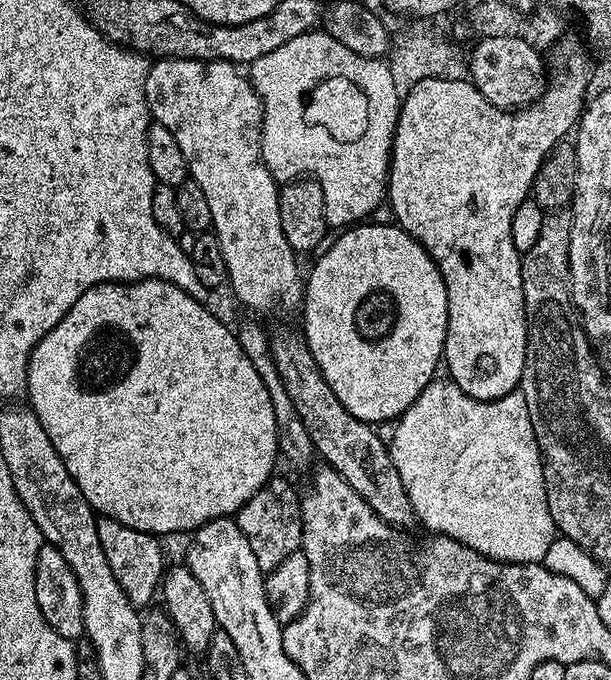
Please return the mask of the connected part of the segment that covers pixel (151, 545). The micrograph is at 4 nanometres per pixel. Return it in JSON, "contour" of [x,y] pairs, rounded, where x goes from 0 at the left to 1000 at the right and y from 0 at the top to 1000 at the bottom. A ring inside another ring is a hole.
{"contour":[[[159,757],[157,768],[160,793],[187,841],[187,850],[201,881],[218,894],[234,896],[234,888],[245,887],[254,871],[257,875],[272,840],[268,812],[262,807],[264,796],[250,784],[219,779],[178,759]]]}

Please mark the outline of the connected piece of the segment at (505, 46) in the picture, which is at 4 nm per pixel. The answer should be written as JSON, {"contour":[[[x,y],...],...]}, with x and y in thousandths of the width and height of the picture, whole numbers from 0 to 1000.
{"contour":[[[841,50],[822,56],[791,54],[779,63],[782,63],[781,68],[777,65],[771,72],[768,90],[773,122],[804,154],[820,160],[831,153],[851,153],[874,144],[884,135],[887,129],[884,103],[894,96],[892,87],[864,88],[864,76],[861,76],[864,71],[858,71],[858,79],[854,79],[854,60],[848,54]]]}

